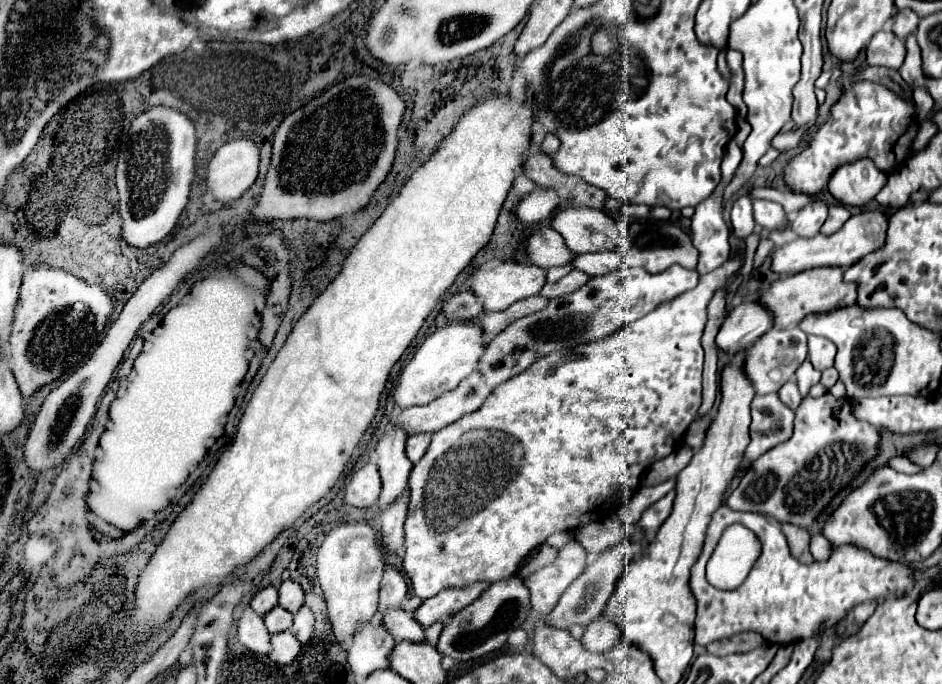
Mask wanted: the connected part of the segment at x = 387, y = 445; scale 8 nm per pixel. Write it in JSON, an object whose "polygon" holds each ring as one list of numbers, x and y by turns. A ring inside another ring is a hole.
{"polygon":[[390,429,380,439,378,451,378,471,382,479,382,493,378,499,378,509,386,509,398,497,408,493,408,478,413,464,407,458,405,445,408,436,401,429]]}

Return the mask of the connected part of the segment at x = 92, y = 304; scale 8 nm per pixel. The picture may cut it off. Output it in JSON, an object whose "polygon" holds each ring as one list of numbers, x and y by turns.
{"polygon":[[44,263,30,265,22,279,18,315,10,335,12,371,22,395,32,397,40,387,60,379,70,367,84,361,100,343,112,311,112,297,100,285,90,285]]}

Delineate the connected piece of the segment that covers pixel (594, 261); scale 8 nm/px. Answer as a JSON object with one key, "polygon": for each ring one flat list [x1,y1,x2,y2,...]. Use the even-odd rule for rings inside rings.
{"polygon":[[600,251,600,253,584,253,576,255,572,261,572,267,596,277,596,275,606,275,612,271,618,271,624,267,624,257,616,251]]}

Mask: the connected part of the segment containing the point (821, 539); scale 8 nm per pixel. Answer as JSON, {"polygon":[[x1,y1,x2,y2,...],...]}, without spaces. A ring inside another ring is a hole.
{"polygon":[[816,533,816,535,810,535,810,551,814,555,814,559,828,559,828,553,830,553,830,541,822,535,822,533]]}

